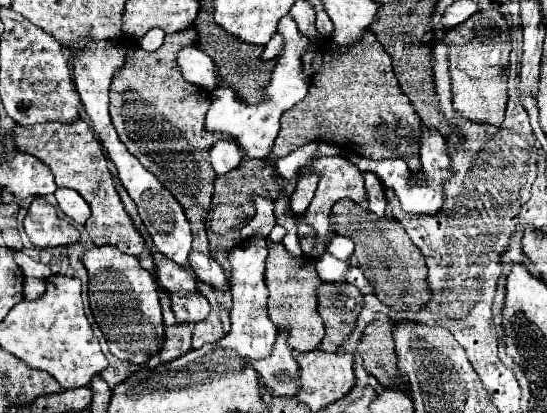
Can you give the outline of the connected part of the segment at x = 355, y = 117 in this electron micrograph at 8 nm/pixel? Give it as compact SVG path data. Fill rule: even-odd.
M367 31L359 43L323 53L322 68L312 74L306 98L282 114L272 158L264 158L264 164L272 166L276 158L290 154L300 144L318 140L336 142L346 152L372 160L402 158L410 170L418 170L418 136L420 118L398 86L392 60L373 32Z

